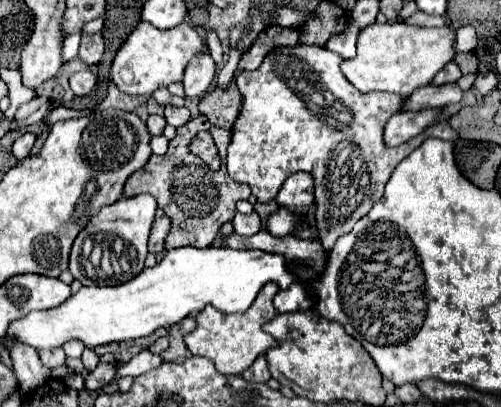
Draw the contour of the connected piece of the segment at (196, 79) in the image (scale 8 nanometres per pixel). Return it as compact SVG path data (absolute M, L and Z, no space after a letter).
M210 55L194 57L184 73L184 97L202 97L210 83L214 81L214 61Z

